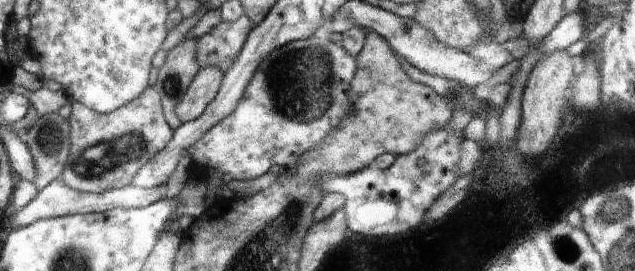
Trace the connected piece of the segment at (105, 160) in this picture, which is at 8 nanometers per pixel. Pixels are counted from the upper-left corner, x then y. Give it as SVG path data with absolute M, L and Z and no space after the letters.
M148 86L139 98L109 114L99 114L80 102L72 102L71 108L68 118L71 146L60 177L67 186L78 191L102 193L129 186L133 176L161 152L173 136L174 129L163 116L154 86Z

